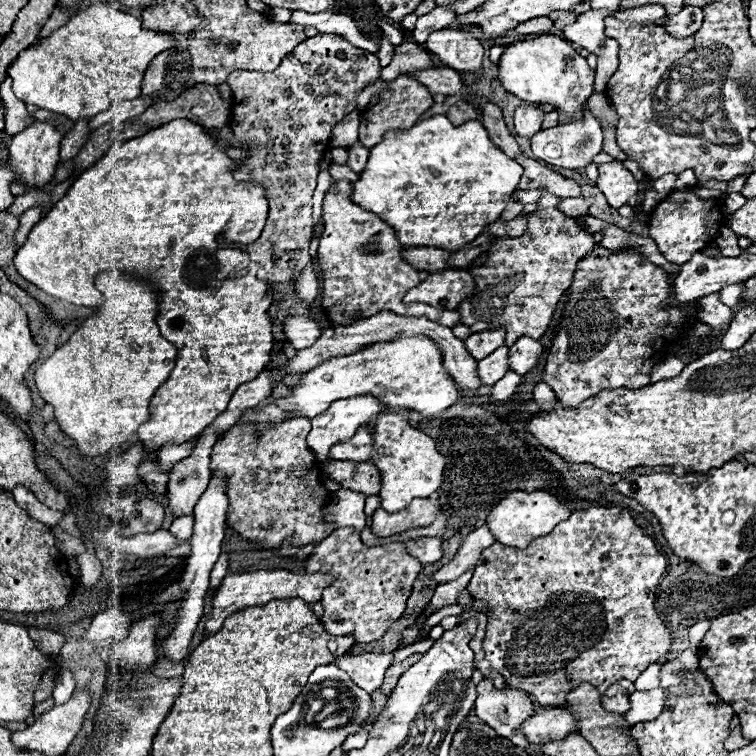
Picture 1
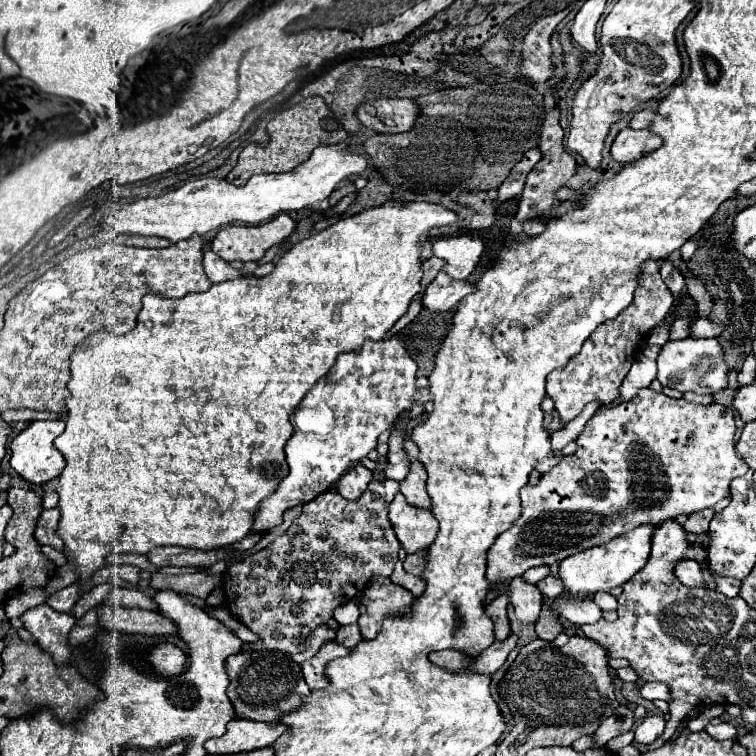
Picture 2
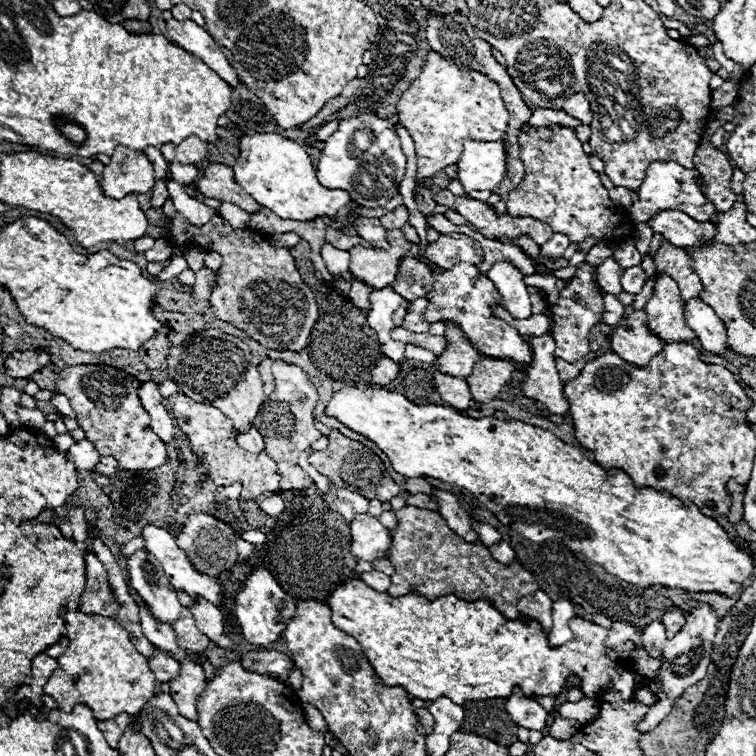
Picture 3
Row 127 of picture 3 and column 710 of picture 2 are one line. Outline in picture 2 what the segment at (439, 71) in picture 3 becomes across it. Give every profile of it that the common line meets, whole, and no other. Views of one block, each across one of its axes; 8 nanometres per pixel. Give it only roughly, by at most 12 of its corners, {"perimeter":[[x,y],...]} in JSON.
{"perimeter":[[598,408],[488,550],[490,586],[690,516],[748,466],[734,412]]}

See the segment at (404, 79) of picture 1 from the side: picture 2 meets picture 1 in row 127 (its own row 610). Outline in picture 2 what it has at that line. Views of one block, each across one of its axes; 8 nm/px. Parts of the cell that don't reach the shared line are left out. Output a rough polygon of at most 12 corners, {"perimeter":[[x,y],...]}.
{"perimeter":[[374,578],[360,600],[358,626],[376,638],[384,618],[406,616],[412,592]]}

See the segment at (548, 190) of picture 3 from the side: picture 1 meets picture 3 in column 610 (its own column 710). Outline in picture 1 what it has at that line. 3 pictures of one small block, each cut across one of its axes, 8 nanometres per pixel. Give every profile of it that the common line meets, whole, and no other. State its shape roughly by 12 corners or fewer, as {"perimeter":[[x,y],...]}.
{"perimeter":[[678,190],[654,208],[650,238],[686,264],[718,234],[716,200]]}

